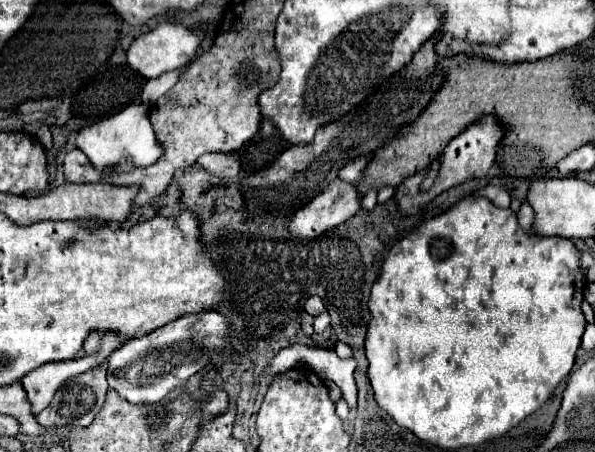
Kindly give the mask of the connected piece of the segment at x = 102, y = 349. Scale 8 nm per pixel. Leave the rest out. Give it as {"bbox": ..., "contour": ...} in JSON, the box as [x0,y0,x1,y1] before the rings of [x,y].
{"bbox":[21,334,129,414],"contour":[[[101,334],[101,346],[93,354],[83,354],[79,358],[73,358],[71,362],[51,362],[35,368],[27,376],[21,378],[21,384],[33,404],[33,412],[39,414],[55,396],[59,386],[77,374],[83,374],[91,368],[97,368],[115,348],[123,346],[129,338],[123,338],[119,334]]]}

